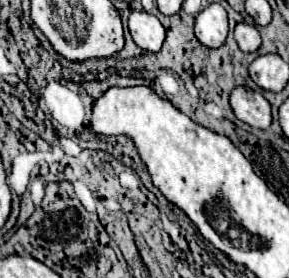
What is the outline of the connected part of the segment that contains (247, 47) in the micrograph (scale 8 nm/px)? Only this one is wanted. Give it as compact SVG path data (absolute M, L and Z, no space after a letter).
M239 23L235 27L235 39L237 39L237 45L243 53L253 53L261 45L259 31L253 25L245 25L245 23Z

